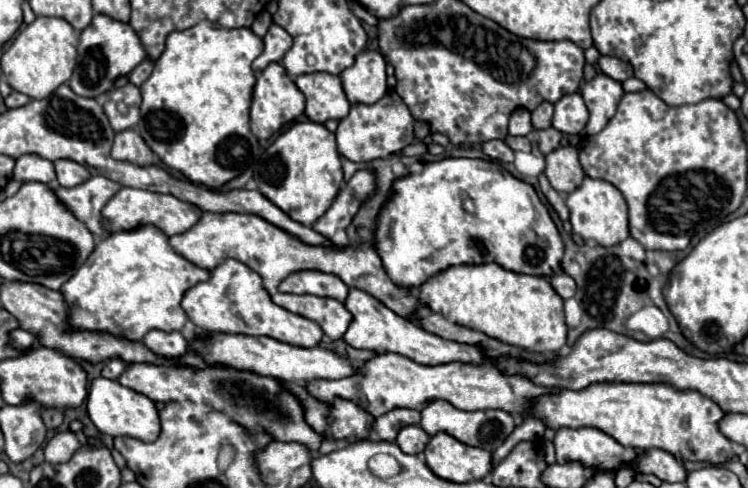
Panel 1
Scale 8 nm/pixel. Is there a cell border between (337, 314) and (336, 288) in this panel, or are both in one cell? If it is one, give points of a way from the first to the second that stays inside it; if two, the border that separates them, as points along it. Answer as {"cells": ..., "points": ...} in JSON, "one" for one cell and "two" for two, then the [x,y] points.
{"cells":"two","points":[[278,290],[295,295],[311,294],[318,295],[319,297],[331,297],[331,299],[337,299],[337,301],[344,303]]}

